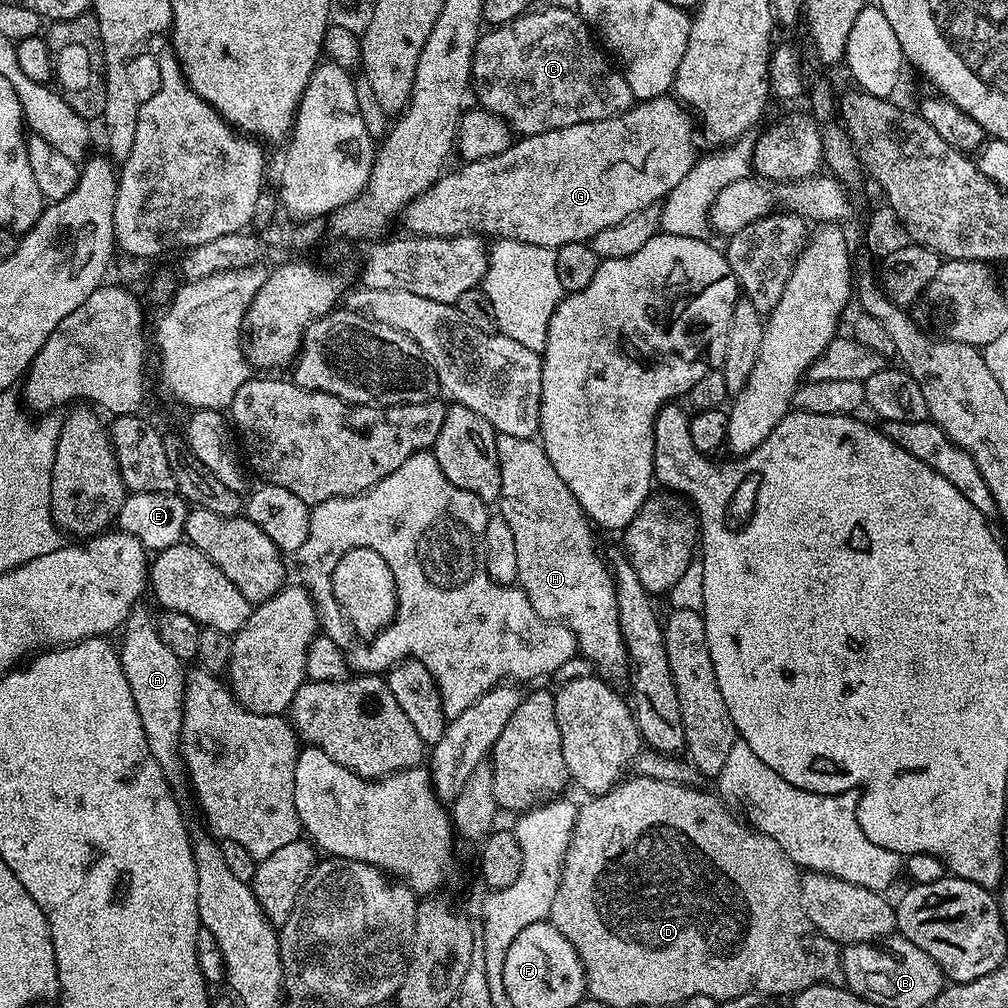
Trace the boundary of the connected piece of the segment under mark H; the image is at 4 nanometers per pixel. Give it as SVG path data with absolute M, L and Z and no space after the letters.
M499 434L496 437L498 462L502 474L502 490L498 501L499 515L514 533L514 547L518 553L519 587L530 598L534 610L544 620L566 622L568 629L576 635L579 655L585 656L593 664L597 673L613 678L625 671L628 651L624 649L624 639L620 637L618 606L616 605L616 582L612 579L609 565L602 552L596 549L593 525L580 507L580 503L570 494L566 482L558 478L558 470L550 466L544 446L539 439L527 436L514 438L514 434Z

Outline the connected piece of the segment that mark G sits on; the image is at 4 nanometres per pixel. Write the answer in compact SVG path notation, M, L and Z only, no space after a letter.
M665 94L653 100L642 100L633 103L618 116L602 118L594 122L578 122L574 126L566 126L558 130L546 130L542 134L533 136L520 136L502 154L494 154L485 160L469 160L457 172L449 171L433 182L420 196L413 198L404 207L402 221L408 227L407 231L414 236L463 236L465 234L483 234L485 237L499 238L502 240L517 240L526 242L530 246L546 246L550 249L558 249L570 242L588 242L598 230L606 230L606 226L614 226L614 222L622 222L622 218L630 218L630 214L638 214L646 210L652 204L660 204L666 196L674 190L678 184L689 174L692 165L698 159L696 144L692 141L692 128L694 132L694 120L689 109L681 101Z

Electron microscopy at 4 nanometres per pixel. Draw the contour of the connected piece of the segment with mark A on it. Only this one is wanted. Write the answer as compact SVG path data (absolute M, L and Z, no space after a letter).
M144 602L137 603L133 607L132 613L122 625L124 632L124 645L119 645L118 651L122 670L126 674L126 682L130 682L130 694L134 694L134 706L138 710L138 718L142 718L142 730L146 730L146 742L148 748L152 751L152 757L158 762L158 766L164 772L164 777L169 785L185 783L186 768L182 763L180 755L180 731L184 721L184 677L186 675L185 665L166 646L166 642L160 637L157 617L152 616L150 609L144 605Z

